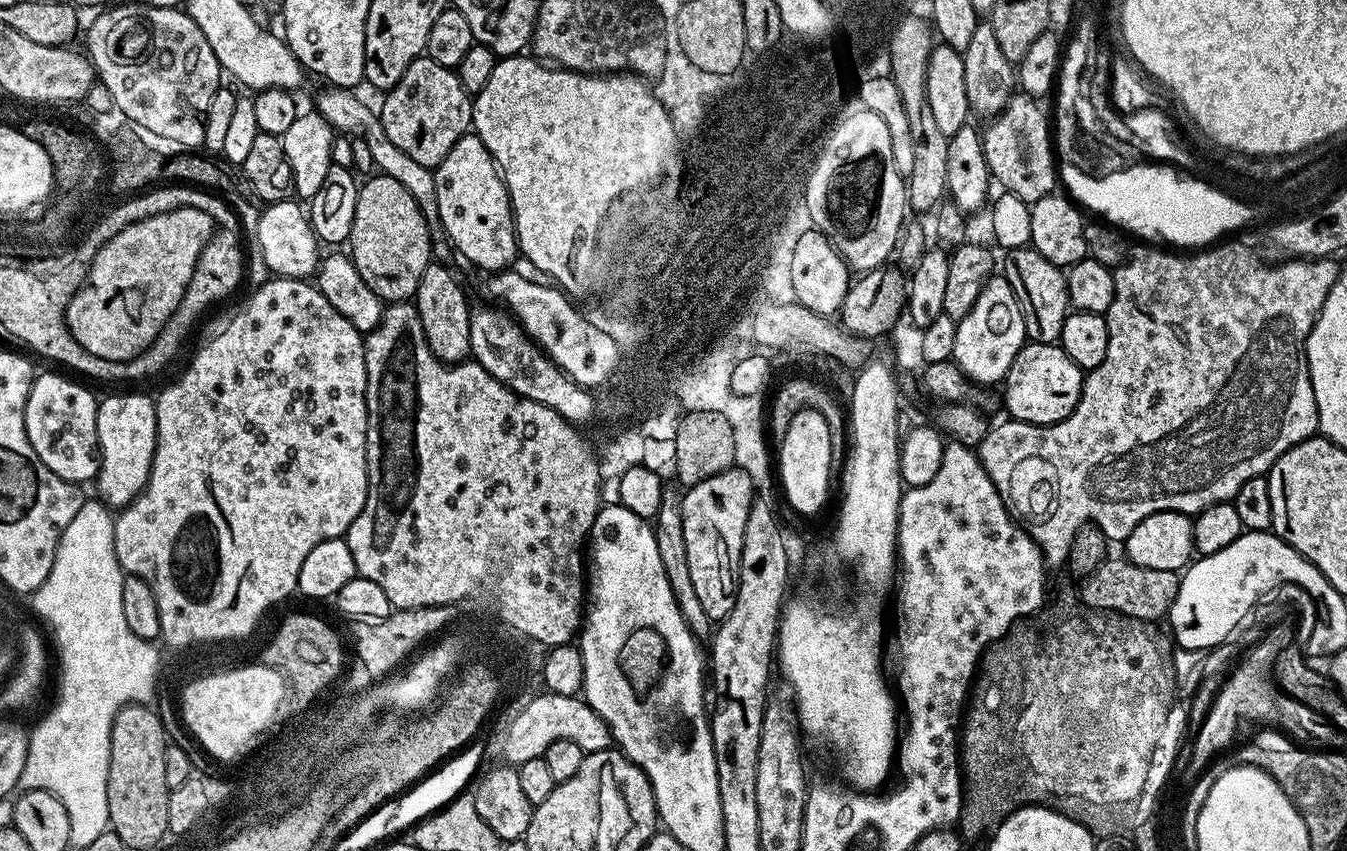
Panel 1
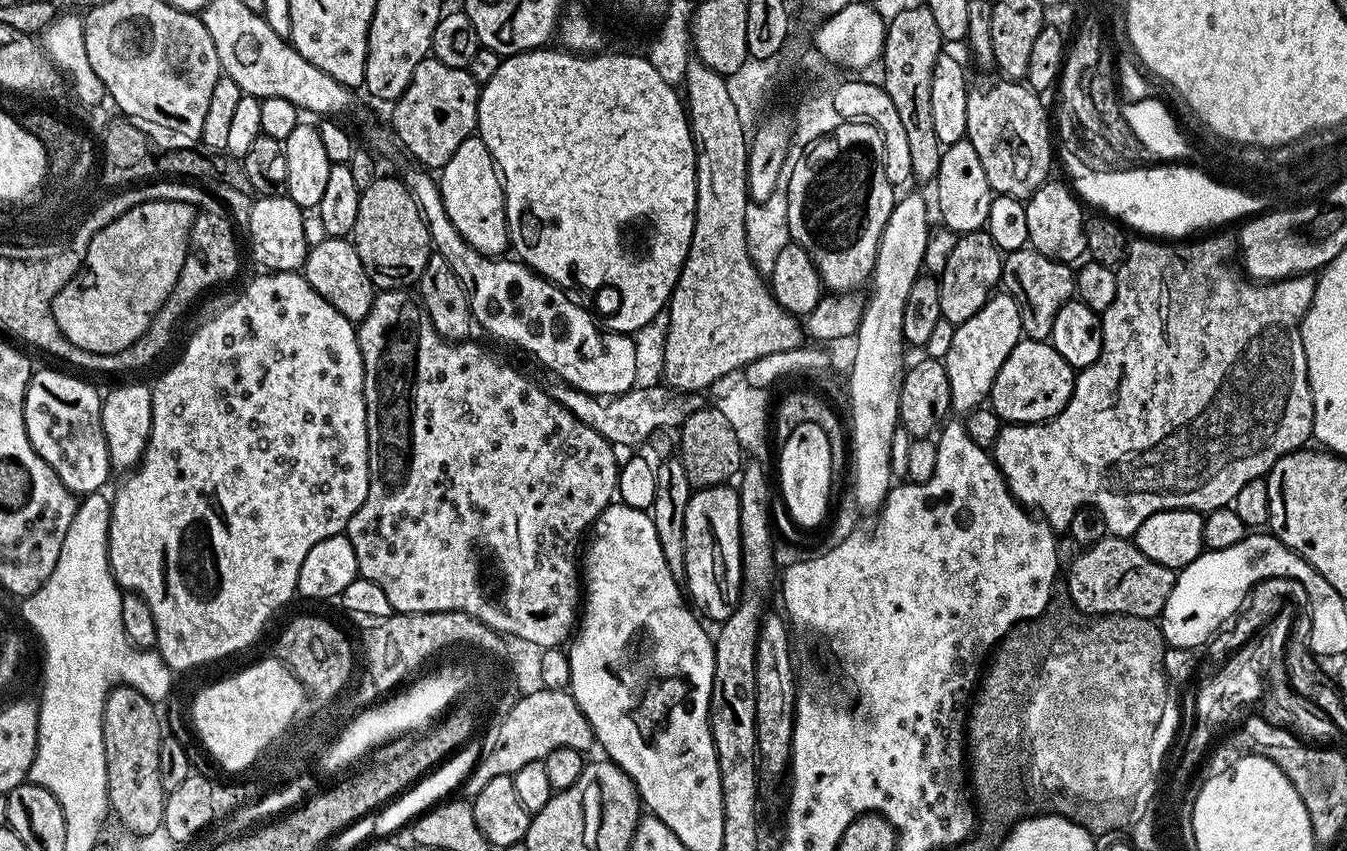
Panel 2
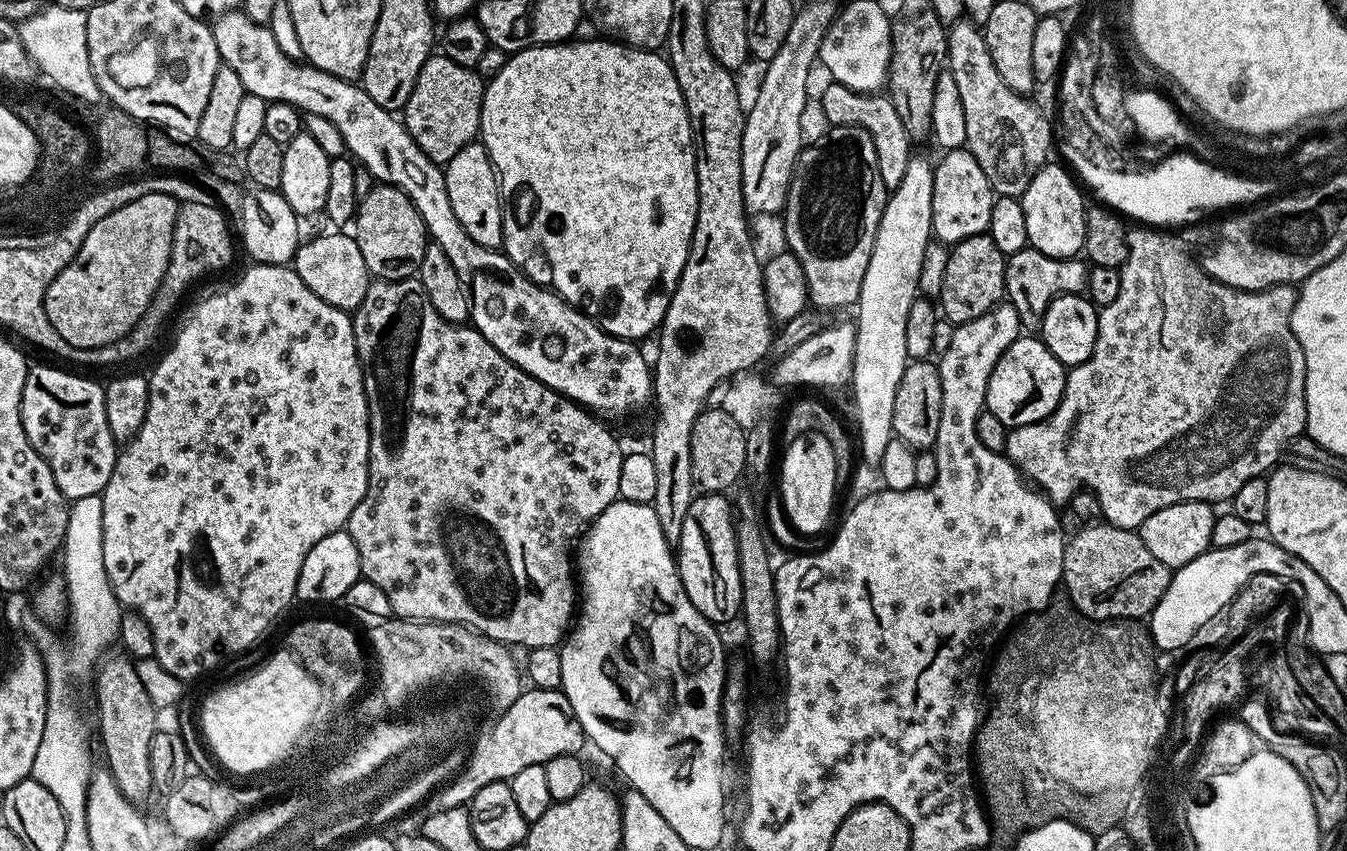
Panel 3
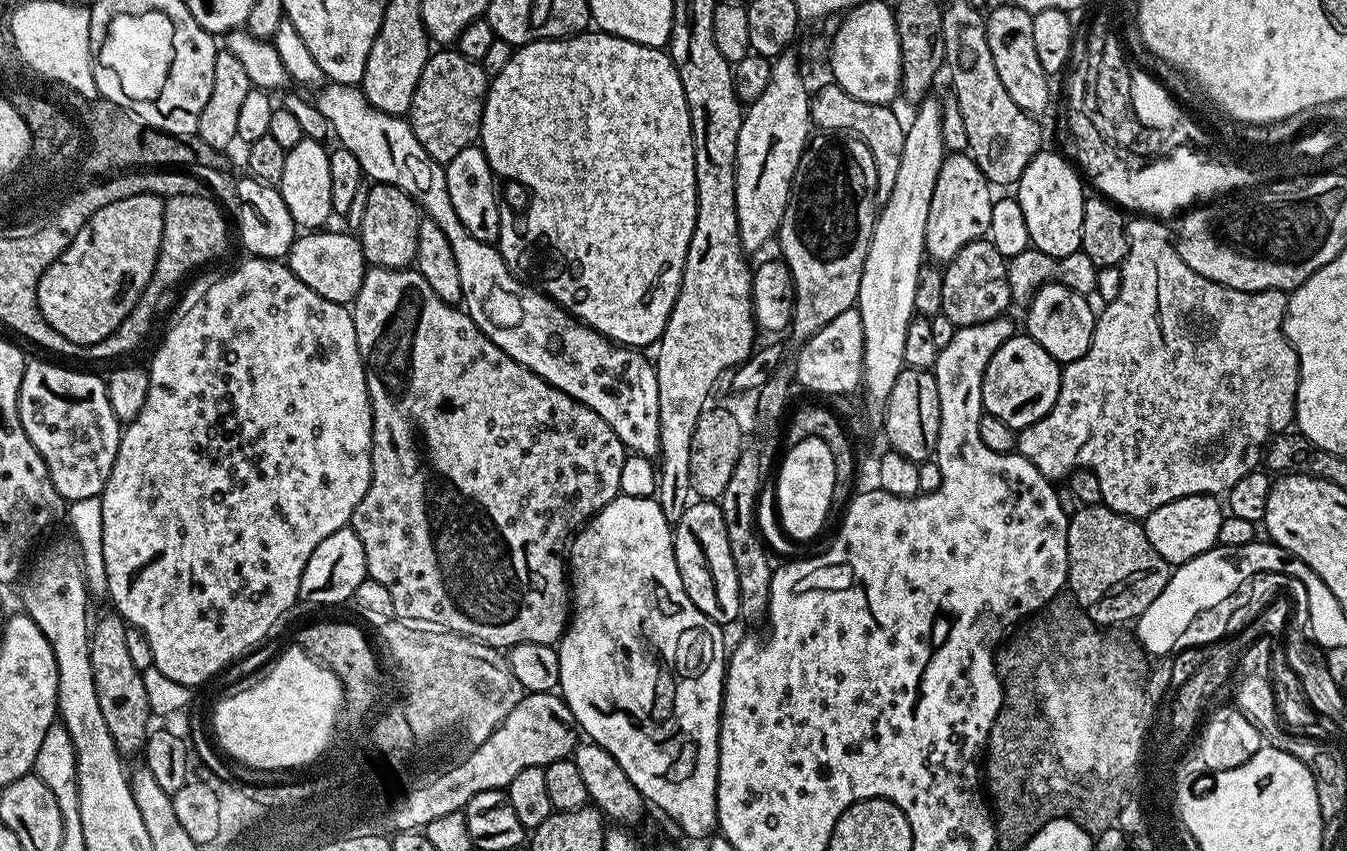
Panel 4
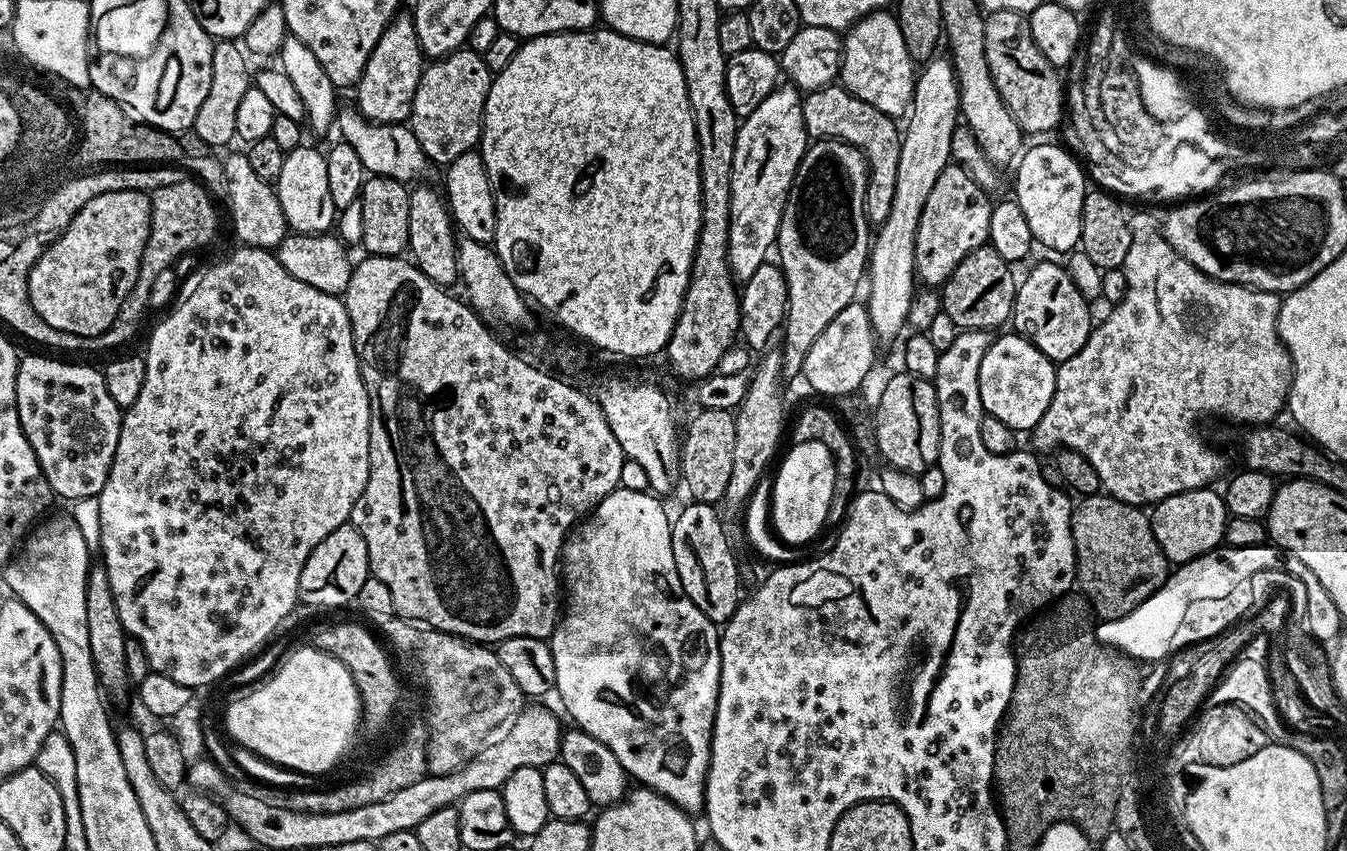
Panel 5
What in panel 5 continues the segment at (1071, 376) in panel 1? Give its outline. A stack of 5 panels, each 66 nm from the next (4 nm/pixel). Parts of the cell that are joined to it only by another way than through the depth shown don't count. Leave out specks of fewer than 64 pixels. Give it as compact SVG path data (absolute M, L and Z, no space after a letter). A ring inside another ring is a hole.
M997 335L990 350L986 350L982 366L978 366L978 394L987 415L1024 434L1036 427L1042 414L1046 414L1046 406L1050 406L1056 385L1056 364L1025 336L1011 335Z

